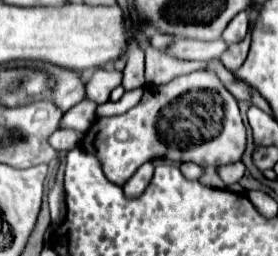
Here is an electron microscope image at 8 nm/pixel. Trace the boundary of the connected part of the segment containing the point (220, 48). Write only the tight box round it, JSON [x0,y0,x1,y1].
[168,39,226,59]

